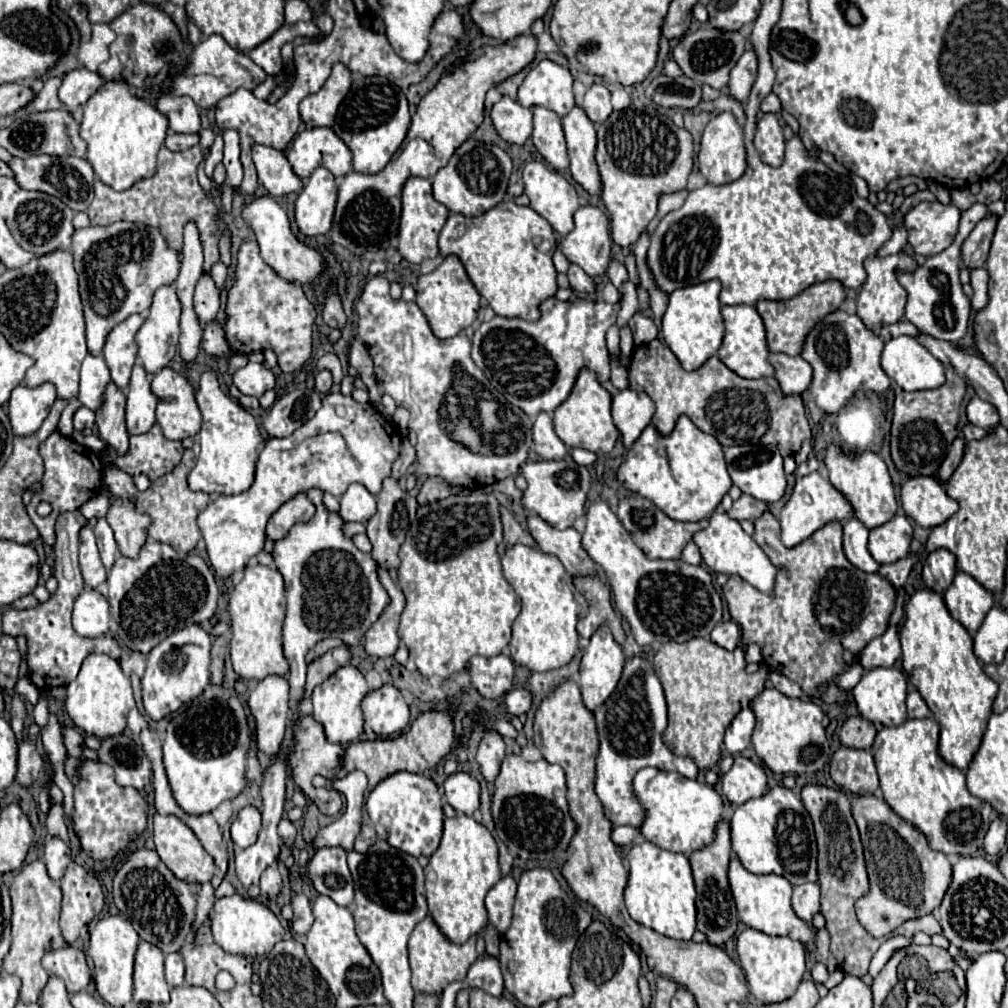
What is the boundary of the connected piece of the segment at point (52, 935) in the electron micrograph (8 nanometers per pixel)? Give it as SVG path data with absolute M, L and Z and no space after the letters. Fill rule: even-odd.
M38 858L32 864L26 864L14 878L10 886L10 898L12 898L12 946L10 952L4 958L4 972L14 974L22 980L22 990L20 990L20 1000L26 1004L34 1004L44 990L48 982L48 972L42 968L42 956L46 950L52 950L52 944L68 946L66 940L62 938L60 932L60 886L54 882L48 872L44 862Z

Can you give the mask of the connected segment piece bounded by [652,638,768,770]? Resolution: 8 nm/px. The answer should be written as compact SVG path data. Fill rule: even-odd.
M690 638L682 644L668 642L656 652L652 664L668 702L668 726L662 734L666 748L676 756L690 756L700 770L714 768L722 754L724 732L742 708L740 700L746 704L764 690L768 670L760 666L758 672L746 674L744 650L728 652L710 638Z

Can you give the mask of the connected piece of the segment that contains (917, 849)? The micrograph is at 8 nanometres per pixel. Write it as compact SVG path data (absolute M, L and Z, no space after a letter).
M874 794L852 796L852 816L862 836L870 878L870 894L856 902L860 924L872 936L880 938L890 934L904 920L936 910L952 880L952 866L948 858L942 852L930 850L924 834L906 820L898 818L890 806Z

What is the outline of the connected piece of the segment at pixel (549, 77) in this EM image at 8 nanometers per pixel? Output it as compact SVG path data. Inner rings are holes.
M552 60L538 62L518 88L518 102L526 108L544 106L554 110L560 118L574 106L574 78L568 68L554 64Z

